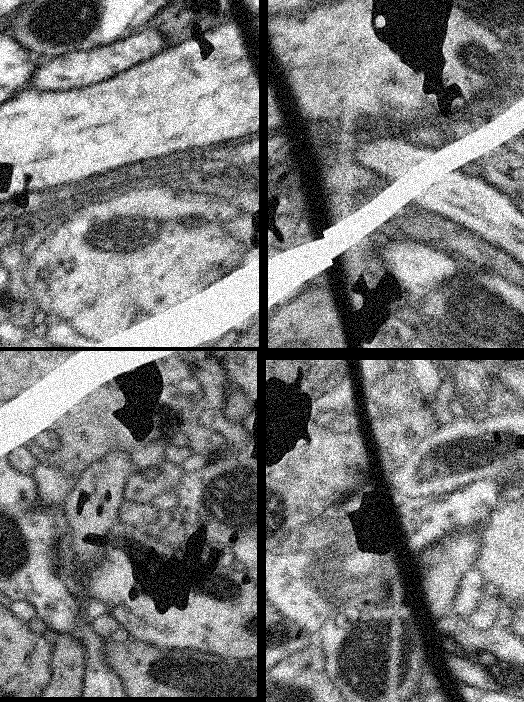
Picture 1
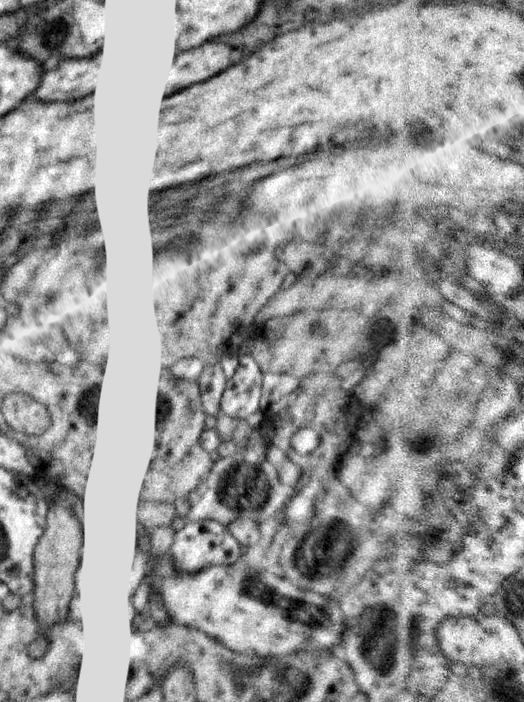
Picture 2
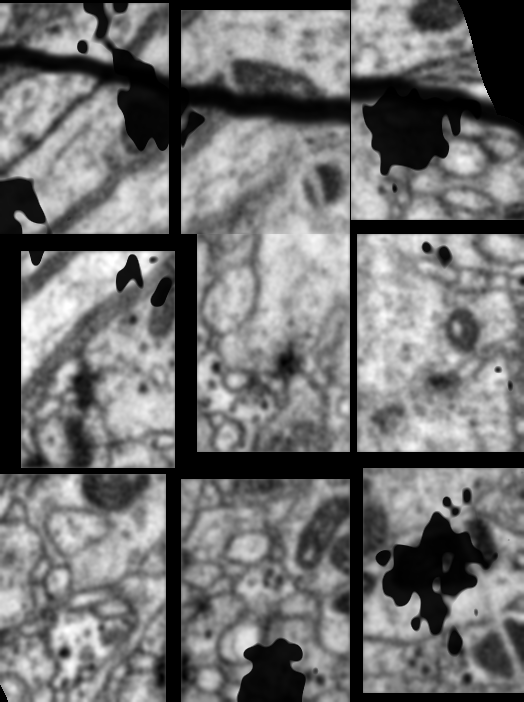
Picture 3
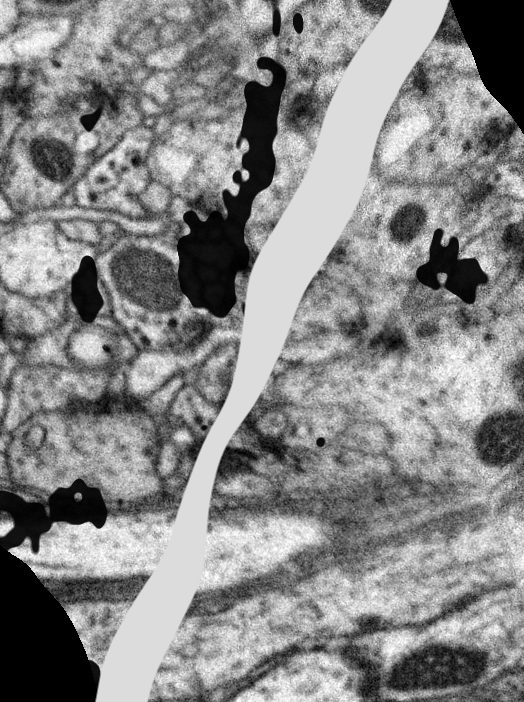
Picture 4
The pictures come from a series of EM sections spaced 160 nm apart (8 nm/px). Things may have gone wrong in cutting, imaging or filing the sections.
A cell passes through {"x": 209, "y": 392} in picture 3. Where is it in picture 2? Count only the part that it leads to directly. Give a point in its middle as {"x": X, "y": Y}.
{"x": 243, "y": 395}

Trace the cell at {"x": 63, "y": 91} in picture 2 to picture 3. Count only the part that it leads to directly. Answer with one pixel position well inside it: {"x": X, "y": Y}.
{"x": 22, "y": 117}

